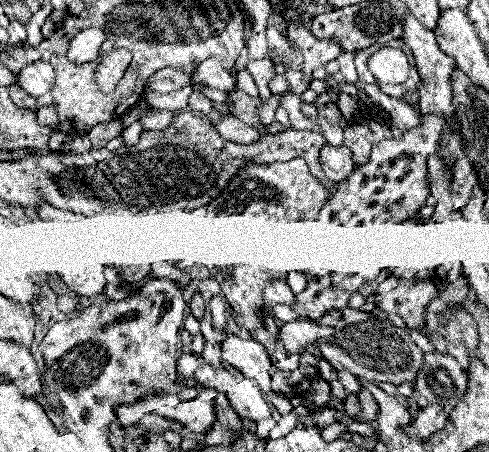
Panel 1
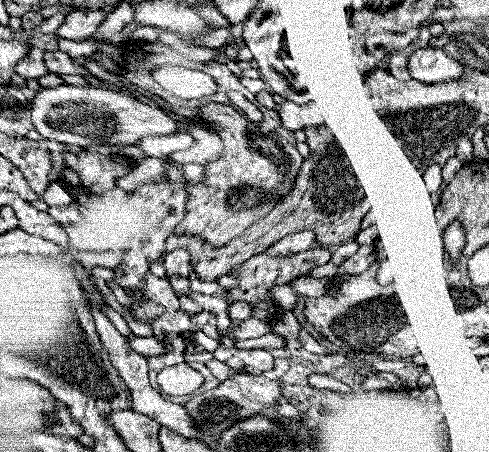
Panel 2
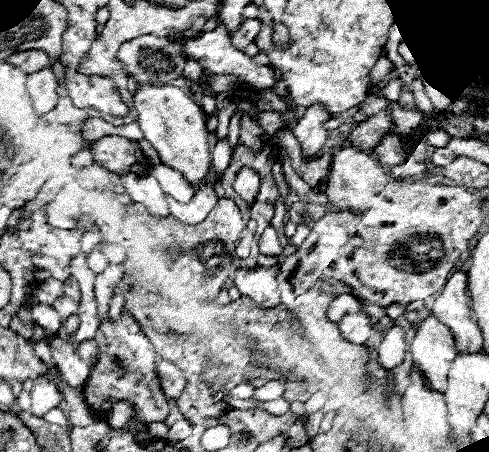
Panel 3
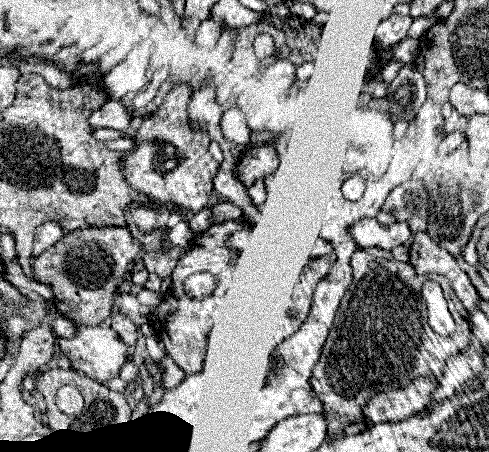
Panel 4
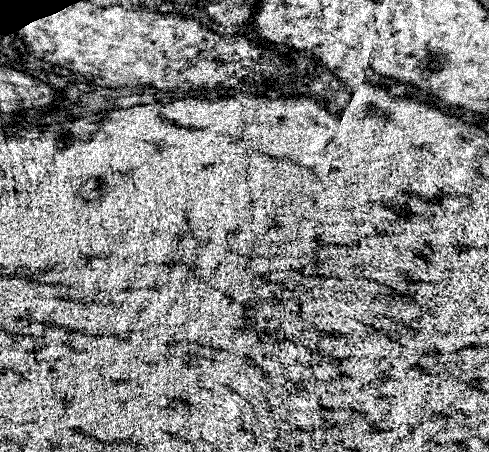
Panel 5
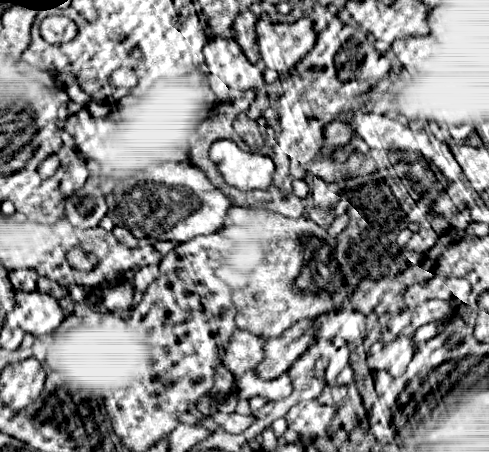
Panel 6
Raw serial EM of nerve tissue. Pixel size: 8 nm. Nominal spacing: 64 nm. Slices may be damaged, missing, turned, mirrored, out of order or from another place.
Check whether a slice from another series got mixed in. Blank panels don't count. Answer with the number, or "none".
5

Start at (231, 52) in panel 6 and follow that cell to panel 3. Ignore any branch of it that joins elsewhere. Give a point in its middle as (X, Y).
(308, 130)

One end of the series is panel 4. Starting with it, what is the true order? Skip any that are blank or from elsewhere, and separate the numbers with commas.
4, 3, 2, 1, 6

